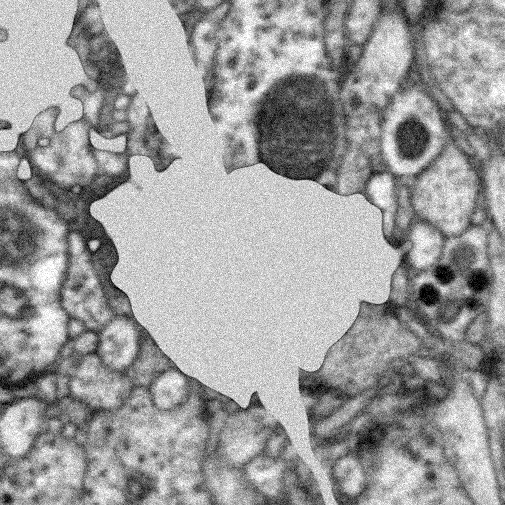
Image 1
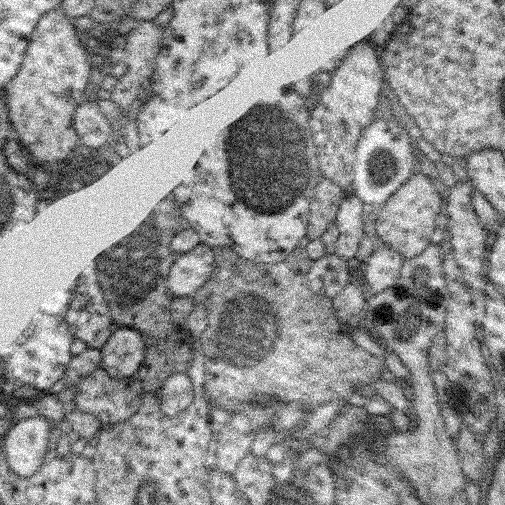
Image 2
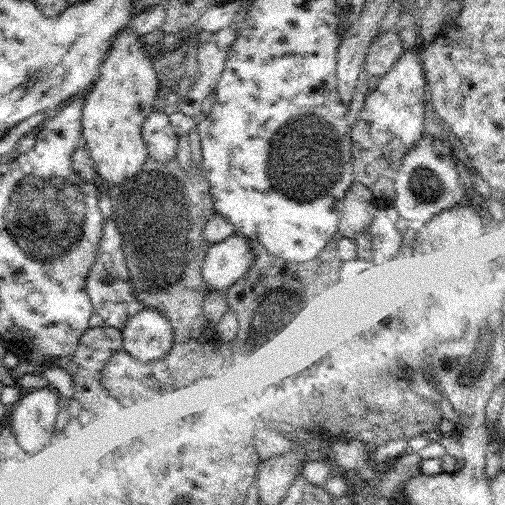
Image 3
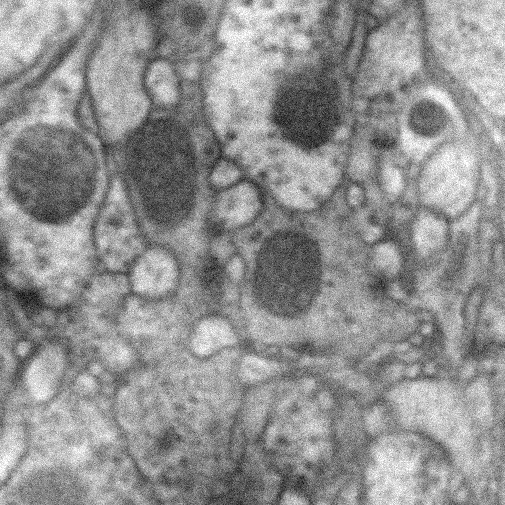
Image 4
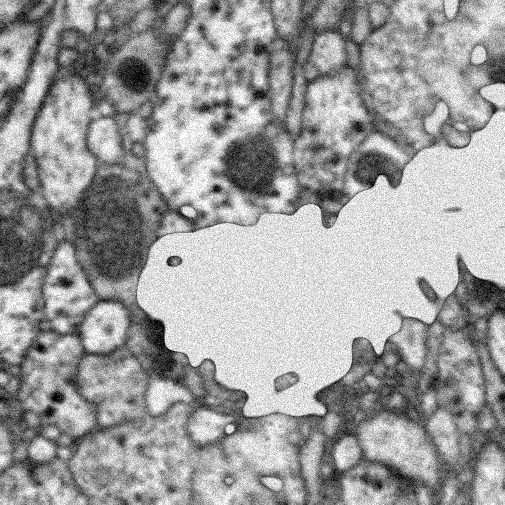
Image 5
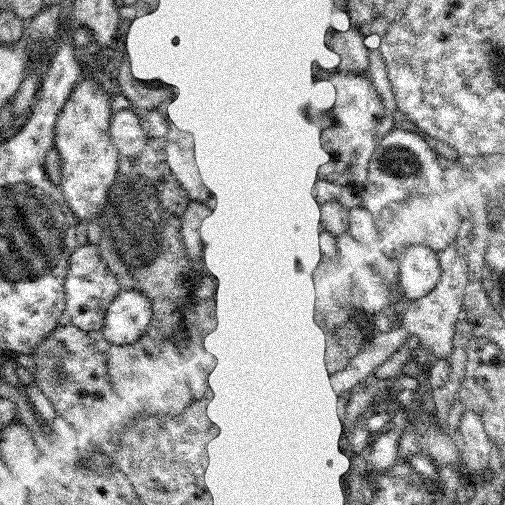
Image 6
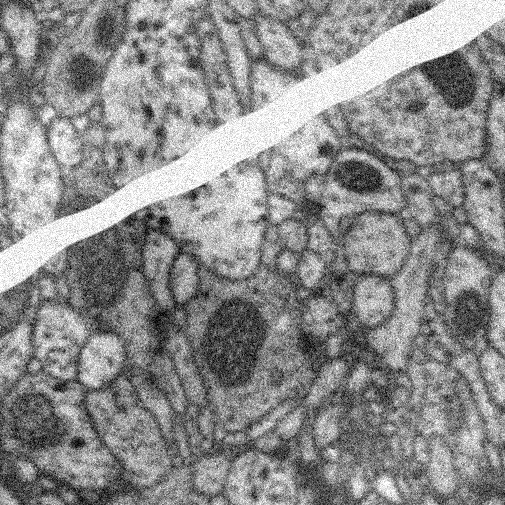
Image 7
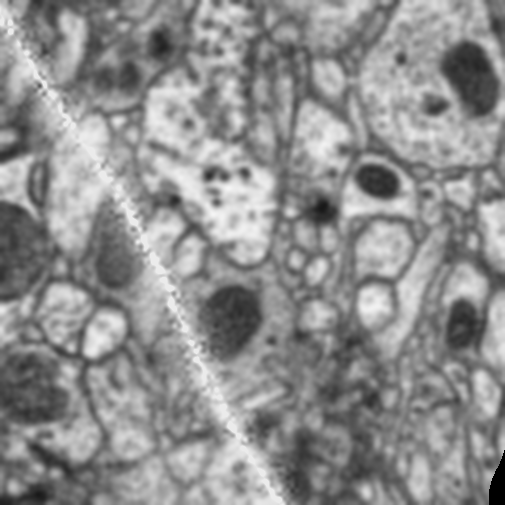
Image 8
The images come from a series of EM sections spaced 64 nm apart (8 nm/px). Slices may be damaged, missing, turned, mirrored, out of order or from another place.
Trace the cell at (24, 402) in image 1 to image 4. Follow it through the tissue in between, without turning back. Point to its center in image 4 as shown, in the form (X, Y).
(40, 374)

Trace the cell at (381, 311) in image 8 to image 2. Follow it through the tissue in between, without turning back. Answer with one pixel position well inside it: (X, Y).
(381, 271)

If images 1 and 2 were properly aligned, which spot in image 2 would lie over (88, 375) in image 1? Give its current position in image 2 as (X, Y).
(94, 390)

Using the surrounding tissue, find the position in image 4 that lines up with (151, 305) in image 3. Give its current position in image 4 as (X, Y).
(157, 248)

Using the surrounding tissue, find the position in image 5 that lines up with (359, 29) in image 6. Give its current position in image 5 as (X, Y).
(339, 37)

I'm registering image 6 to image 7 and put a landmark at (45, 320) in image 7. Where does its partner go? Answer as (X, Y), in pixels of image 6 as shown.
(75, 270)

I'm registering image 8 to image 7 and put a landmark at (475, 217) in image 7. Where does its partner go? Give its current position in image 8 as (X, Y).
(482, 226)

